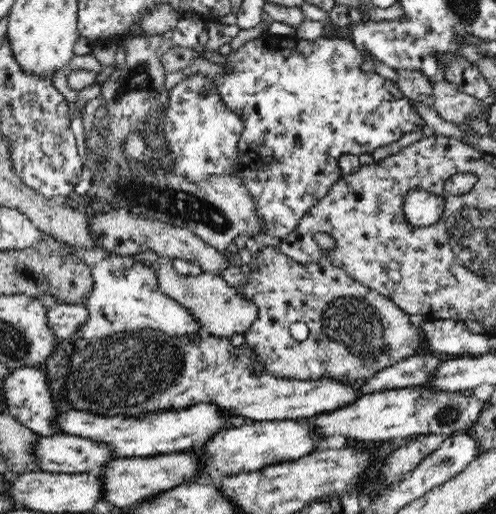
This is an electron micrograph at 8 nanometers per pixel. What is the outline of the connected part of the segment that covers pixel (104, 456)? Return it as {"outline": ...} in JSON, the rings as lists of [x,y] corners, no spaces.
{"outline":[[[57,433],[33,443],[35,467],[54,474],[96,472],[111,460],[109,446],[91,439]]]}

